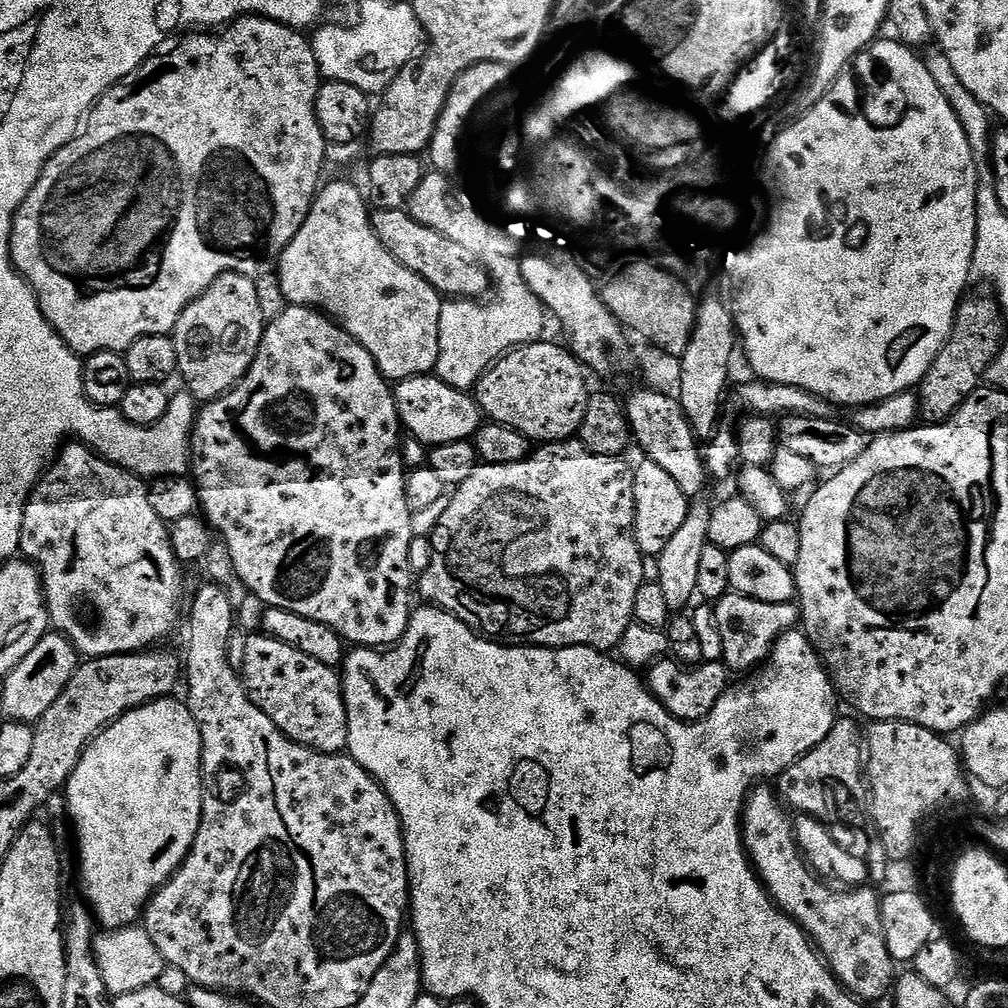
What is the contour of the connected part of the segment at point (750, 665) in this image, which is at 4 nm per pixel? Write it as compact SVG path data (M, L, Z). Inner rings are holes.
M735 594L726 595L715 601L714 611L718 634L722 634L722 662L732 674L748 674L759 669L772 655L772 649L776 647L781 636L793 631L801 623L800 609L795 603L771 604Z

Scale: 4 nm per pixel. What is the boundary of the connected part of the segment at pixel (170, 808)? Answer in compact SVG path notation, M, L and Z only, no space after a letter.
M176 699L151 700L150 703L144 704L140 708L130 710L122 718L109 724L104 731L99 732L88 743L87 750L82 754L74 774L68 779L62 792L62 797L64 796L65 802L68 803L68 816L72 819L73 826L76 827L76 840L80 843L80 888L84 891L85 898L89 900L87 903L90 905L95 923L104 930L131 928L143 917L149 900L176 875L180 864L187 858L188 851L192 849L192 843L200 829L200 815L204 801L204 779L200 773L202 738L187 703L183 699Z

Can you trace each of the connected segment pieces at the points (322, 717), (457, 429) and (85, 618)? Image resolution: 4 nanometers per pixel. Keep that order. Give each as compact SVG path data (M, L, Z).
M257 634L242 644L242 679L248 699L294 743L331 756L347 749L348 715L337 669L322 666L310 654L286 646L286 642Z
M435 374L399 381L394 395L403 431L407 435L409 432L417 445L433 449L459 440L472 440L482 427L482 413L475 399L468 392L451 388Z
M65 443L56 453L55 460L44 473L40 483L36 485L27 506L24 507L20 552L23 559L32 561L39 568L40 577L44 579L44 597L48 603L48 619L51 627L67 636L77 653L85 657L127 656L130 652L151 649L163 636L171 634L172 627L180 616L180 599L184 596L184 576L180 573L182 565L172 549L169 525L165 524L162 518L158 518L158 514L154 514L153 508L150 507L148 484L127 468L119 468L117 464L111 464L109 460L97 456L86 444Z

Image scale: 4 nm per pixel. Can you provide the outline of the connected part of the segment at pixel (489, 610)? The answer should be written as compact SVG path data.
M573 438L567 442L557 443L549 452L533 451L527 460L518 462L517 464L507 464L506 466L494 466L493 464L481 463L475 470L474 474L462 482L460 488L455 489L451 493L446 510L442 514L442 518L437 522L436 529L432 531L430 537L432 542L432 561L425 572L419 573L418 576L418 596L421 601L427 602L429 605L442 608L445 612L454 614L466 626L470 626L477 634L497 642L503 642L508 646L531 646L533 648L570 648L576 646L586 646L587 648L598 648L601 650L616 650L620 647L620 639L622 634L626 634L626 630L634 622L632 615L634 614L634 600L638 598L638 590L646 583L646 576L644 576L644 563L646 557L640 551L638 542L636 541L636 503L634 502L634 478L636 477L633 465L627 464L627 459L617 458L615 456L599 456L593 452L587 452L584 445L580 443L579 439Z

